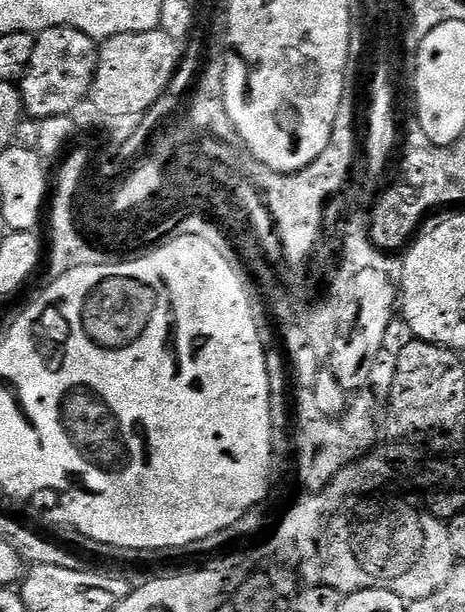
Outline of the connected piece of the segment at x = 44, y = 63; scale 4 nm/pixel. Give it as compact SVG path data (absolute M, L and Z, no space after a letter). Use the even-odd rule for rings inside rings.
M53 27L37 32L32 61L28 61L28 73L24 73L20 84L23 112L39 121L77 112L77 107L85 104L90 94L99 46L99 40L75 27Z

